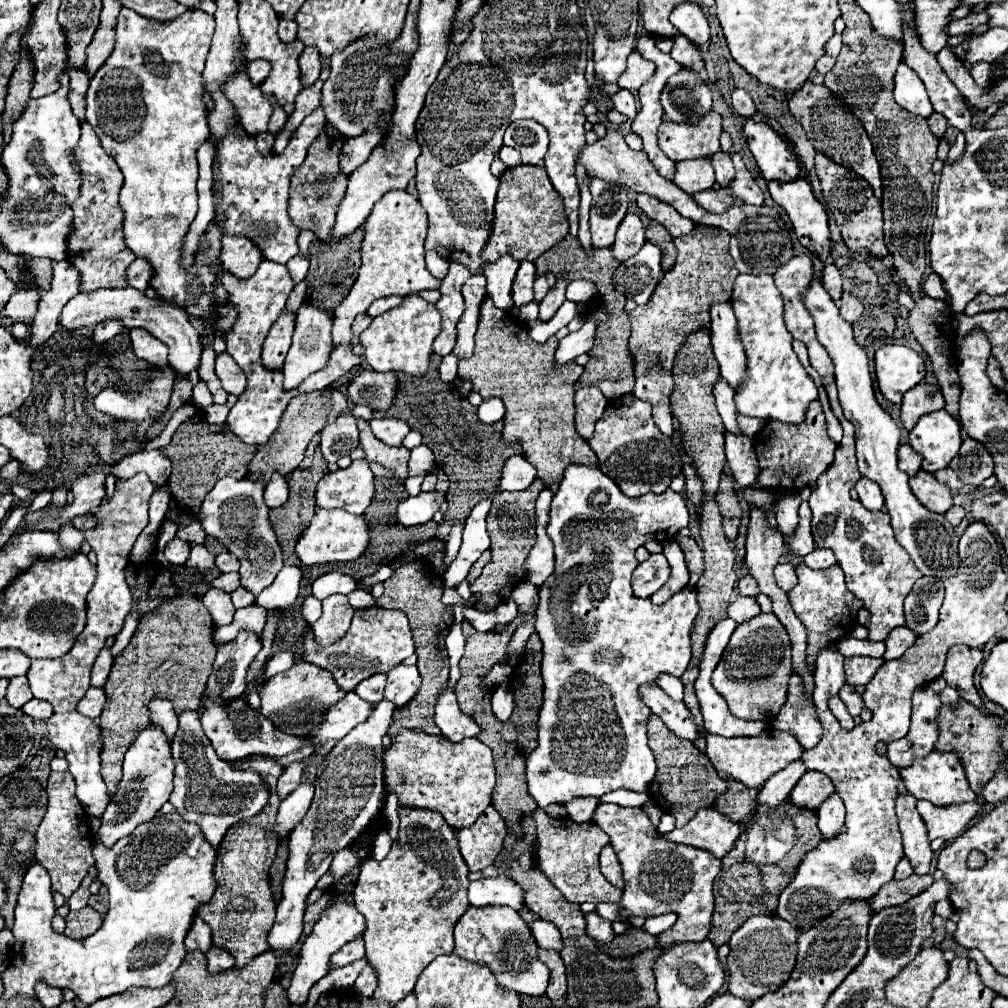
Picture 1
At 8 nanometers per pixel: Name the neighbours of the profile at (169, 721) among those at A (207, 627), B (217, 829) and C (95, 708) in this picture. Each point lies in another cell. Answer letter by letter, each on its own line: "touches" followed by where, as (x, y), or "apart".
A: touches (163, 698)
B: touches (176, 727)
C: apart

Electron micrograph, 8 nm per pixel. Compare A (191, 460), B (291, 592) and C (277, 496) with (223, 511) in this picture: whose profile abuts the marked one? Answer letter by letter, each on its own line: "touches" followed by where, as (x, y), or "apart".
A: touches (215, 484)
B: touches (272, 582)
C: touches (263, 499)

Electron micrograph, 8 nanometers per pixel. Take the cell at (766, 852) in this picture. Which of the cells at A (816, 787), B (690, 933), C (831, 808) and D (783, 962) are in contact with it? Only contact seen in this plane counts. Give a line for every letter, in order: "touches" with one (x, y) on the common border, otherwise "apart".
A: touches (799, 807)
B: touches (714, 897)
C: touches (817, 826)
D: touches (745, 922)

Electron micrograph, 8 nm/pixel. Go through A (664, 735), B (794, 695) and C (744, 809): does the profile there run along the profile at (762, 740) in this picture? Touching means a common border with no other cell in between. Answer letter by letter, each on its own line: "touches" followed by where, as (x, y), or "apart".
A: touches (710, 761)
B: touches (791, 734)
C: touches (745, 785)

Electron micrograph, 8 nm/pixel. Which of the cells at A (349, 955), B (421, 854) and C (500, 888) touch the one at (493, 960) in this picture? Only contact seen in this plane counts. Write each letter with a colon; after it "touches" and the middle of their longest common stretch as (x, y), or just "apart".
A: apart
B: touches (455, 925)
C: touches (496, 905)

